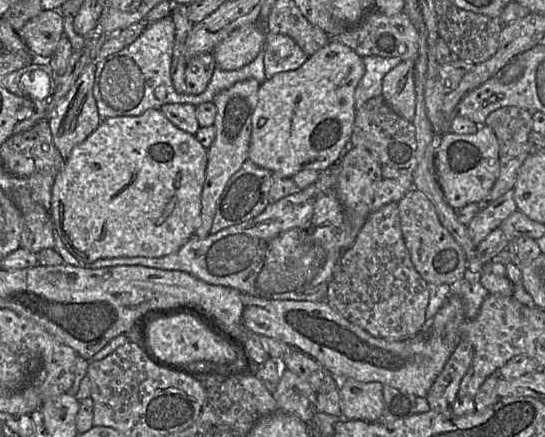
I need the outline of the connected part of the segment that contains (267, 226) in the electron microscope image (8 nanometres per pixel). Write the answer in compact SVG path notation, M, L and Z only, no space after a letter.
M337 164L330 166L326 170L319 172L318 179L312 185L300 190L299 192L286 196L276 202L269 203L269 205L264 209L264 211L258 216L222 229L216 233L210 233L207 237L199 239L195 236L192 236L178 251L156 258L147 258L147 257L132 257L132 258L106 258L100 259L90 264L81 265L81 268L86 269L99 269L107 268L114 266L144 266L149 268L156 268L161 270L177 270L186 272L204 282L207 282L212 285L220 285L225 287L230 287L236 289L240 292L260 297L269 300L296 300L296 301L319 301L324 300L326 296L327 287L331 281L335 265L342 253L343 242L344 242L344 214L342 205L336 194L336 177L337 177Z

